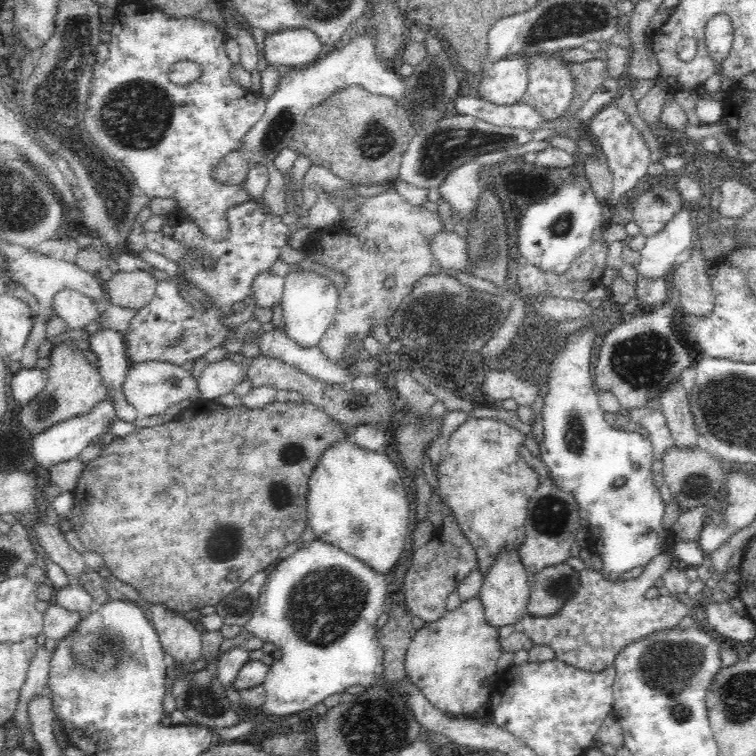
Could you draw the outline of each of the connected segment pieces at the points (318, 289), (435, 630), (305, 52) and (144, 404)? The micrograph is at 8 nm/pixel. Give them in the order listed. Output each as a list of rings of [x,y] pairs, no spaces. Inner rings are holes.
[[[300,269],[289,272],[285,276],[283,292],[281,304],[284,306],[285,335],[292,342],[298,343],[300,347],[317,346],[330,324],[331,316],[334,316],[335,309],[338,307],[338,288],[333,286],[332,280],[322,274]]]
[[[479,597],[471,598],[454,610],[447,610],[442,618],[426,622],[422,628],[415,630],[403,658],[403,670],[438,711],[446,715],[476,712],[480,704],[486,702],[488,705],[489,697],[460,698],[460,692],[462,696],[468,696],[468,690],[478,692],[478,688],[482,688],[482,680],[498,674],[496,662],[503,653],[498,641],[499,630],[500,627],[490,626],[483,620]]]
[[[286,29],[266,34],[262,52],[267,64],[296,68],[315,62],[322,45],[312,29]]]
[[[140,361],[132,364],[124,377],[121,390],[126,402],[134,406],[137,416],[142,417],[162,414],[169,406],[186,399],[198,401],[200,396],[200,388],[192,372],[168,361]]]

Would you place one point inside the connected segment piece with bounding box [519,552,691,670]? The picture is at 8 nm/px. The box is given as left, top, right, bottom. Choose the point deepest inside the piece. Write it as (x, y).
(600, 616)

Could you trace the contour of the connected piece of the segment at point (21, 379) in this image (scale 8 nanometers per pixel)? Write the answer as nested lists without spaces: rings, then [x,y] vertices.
[[[35,367],[30,370],[22,368],[15,373],[10,383],[12,391],[10,398],[13,405],[22,406],[34,402],[34,398],[47,387],[48,377],[47,370],[38,370]]]

